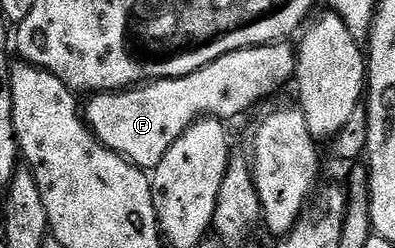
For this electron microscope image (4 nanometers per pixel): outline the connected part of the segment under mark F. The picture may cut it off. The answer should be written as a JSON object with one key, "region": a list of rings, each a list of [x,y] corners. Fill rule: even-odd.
{"region":[[[289,41],[270,42],[266,46],[249,46],[236,52],[228,52],[228,56],[220,56],[220,60],[212,60],[212,64],[204,64],[196,72],[179,78],[165,78],[148,82],[128,90],[107,90],[104,94],[91,94],[84,102],[84,117],[98,141],[103,142],[109,150],[126,158],[134,166],[152,172],[160,164],[160,160],[188,132],[188,128],[199,118],[238,118],[246,114],[257,102],[274,94],[286,81],[295,77],[298,69],[298,55]]]}

